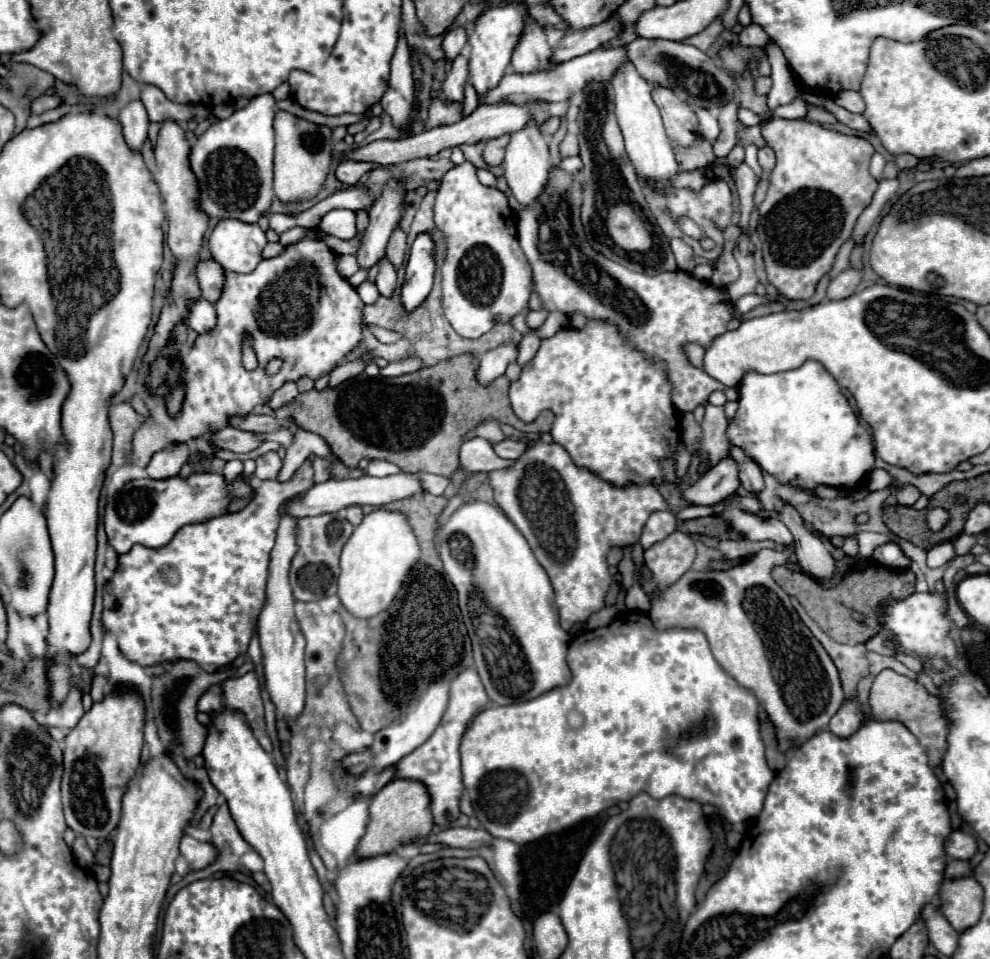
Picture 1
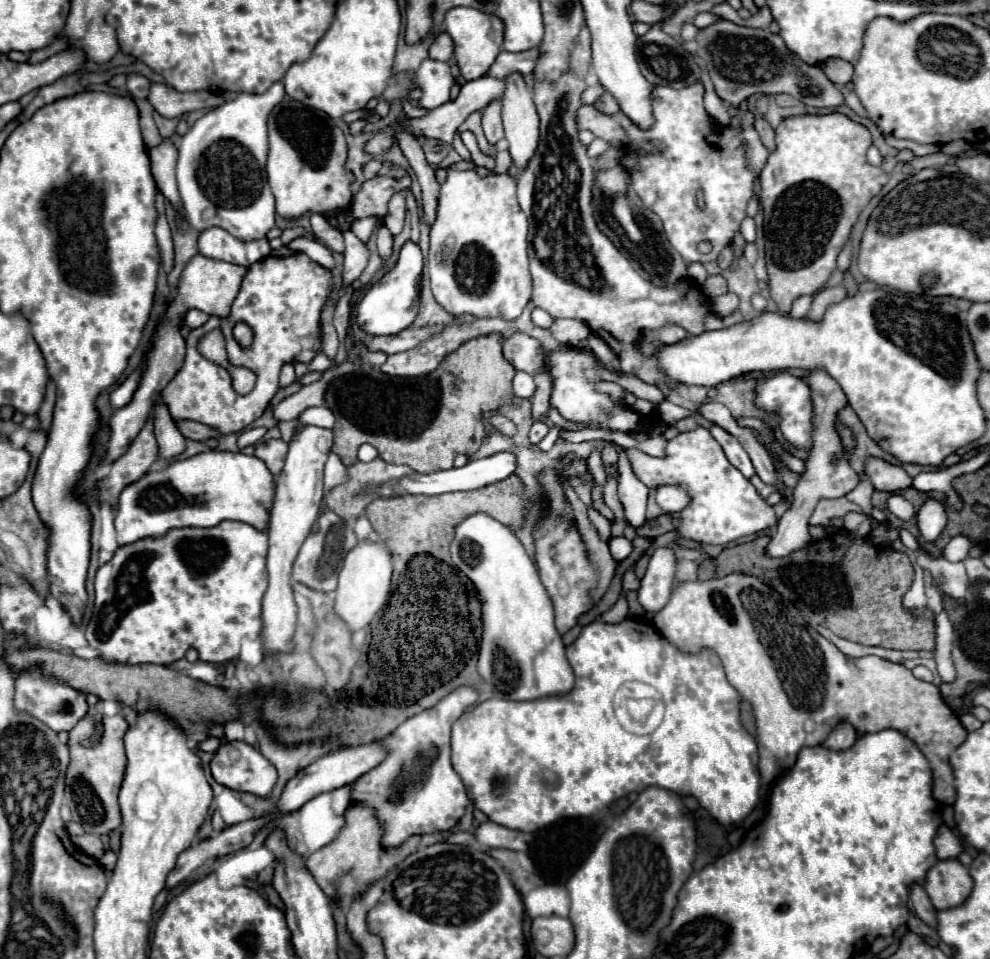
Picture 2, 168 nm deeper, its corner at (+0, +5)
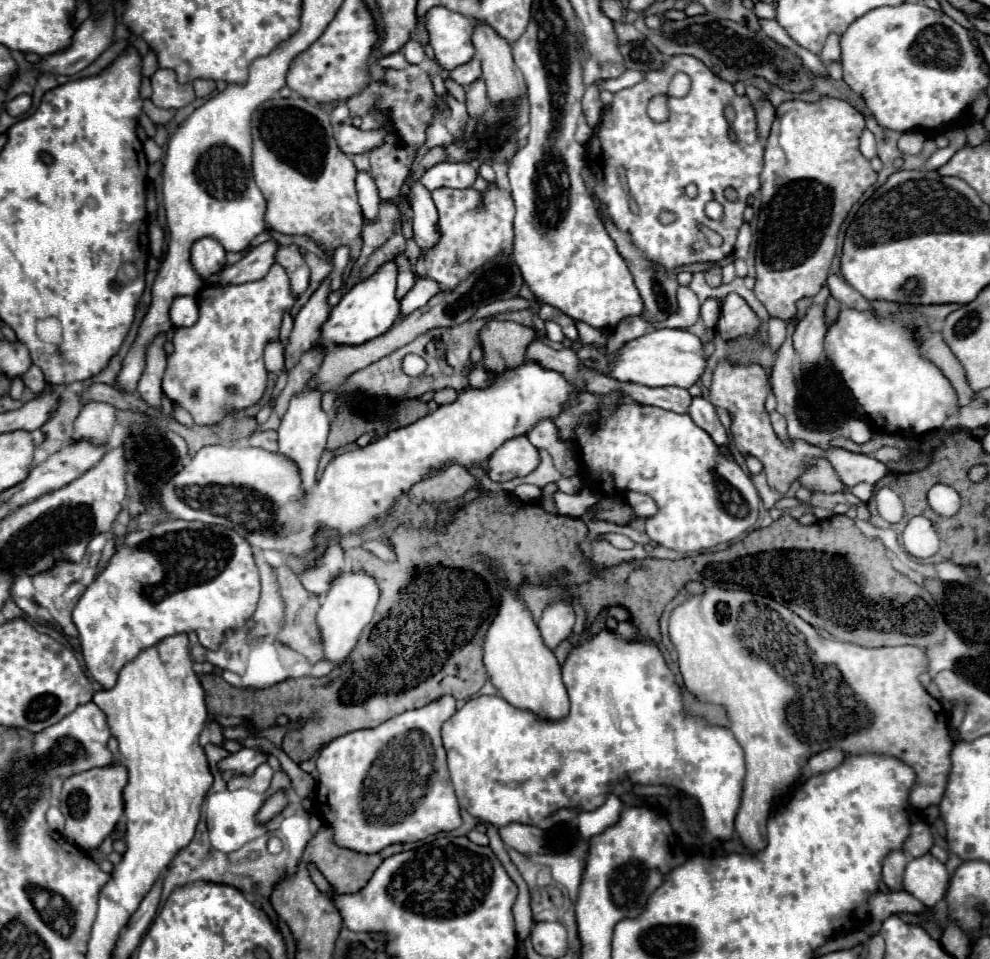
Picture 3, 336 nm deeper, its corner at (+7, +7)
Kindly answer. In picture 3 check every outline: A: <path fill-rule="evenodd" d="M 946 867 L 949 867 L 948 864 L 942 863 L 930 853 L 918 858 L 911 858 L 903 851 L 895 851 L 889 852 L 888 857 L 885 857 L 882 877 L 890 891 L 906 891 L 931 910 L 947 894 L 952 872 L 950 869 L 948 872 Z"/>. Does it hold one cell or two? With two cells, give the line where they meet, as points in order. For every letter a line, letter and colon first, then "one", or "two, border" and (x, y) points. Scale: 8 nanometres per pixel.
A: two, border (912, 858), (903, 871), (902, 882), (905, 890)

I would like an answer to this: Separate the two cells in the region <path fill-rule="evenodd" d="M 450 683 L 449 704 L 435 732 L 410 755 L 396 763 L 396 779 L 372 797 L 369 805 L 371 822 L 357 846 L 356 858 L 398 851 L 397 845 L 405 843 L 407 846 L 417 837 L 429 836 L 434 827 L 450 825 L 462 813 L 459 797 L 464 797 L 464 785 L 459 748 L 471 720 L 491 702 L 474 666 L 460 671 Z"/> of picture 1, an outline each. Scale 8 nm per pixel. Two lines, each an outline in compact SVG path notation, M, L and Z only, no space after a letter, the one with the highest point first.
M474 666L460 671L453 680L450 680L450 683L449 704L435 732L410 755L396 763L396 778L420 781L427 787L429 795L431 795L431 812L438 828L450 825L462 813L462 809L459 810L459 797L461 795L462 798L464 797L464 785L459 748L471 720L476 717L476 714L491 705L479 673Z
M396 778L385 787L380 788L372 797L369 805L369 823L365 835L357 846L356 858L366 858L391 851L398 851L397 845L409 845L409 841L417 837L426 837L432 834L436 827L433 813L431 812L431 795L425 784L420 781Z

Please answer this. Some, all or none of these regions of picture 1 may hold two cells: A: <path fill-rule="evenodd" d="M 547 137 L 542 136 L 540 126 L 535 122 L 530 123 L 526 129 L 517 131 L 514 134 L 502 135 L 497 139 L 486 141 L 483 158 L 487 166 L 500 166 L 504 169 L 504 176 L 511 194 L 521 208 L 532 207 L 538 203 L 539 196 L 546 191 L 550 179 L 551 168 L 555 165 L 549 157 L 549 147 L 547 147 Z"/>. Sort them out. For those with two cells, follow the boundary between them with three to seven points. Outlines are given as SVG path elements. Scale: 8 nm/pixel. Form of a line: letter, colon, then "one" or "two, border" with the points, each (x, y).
A: two, border (510, 135), (505, 151), (501, 166)

